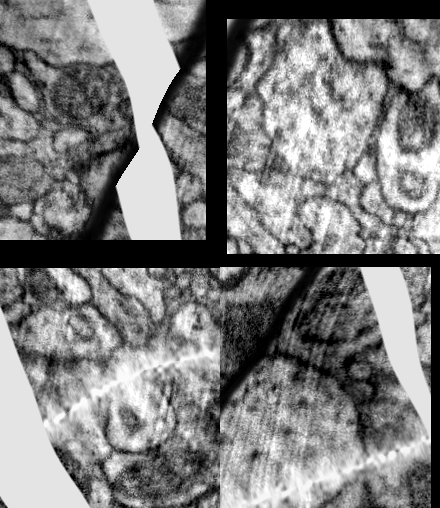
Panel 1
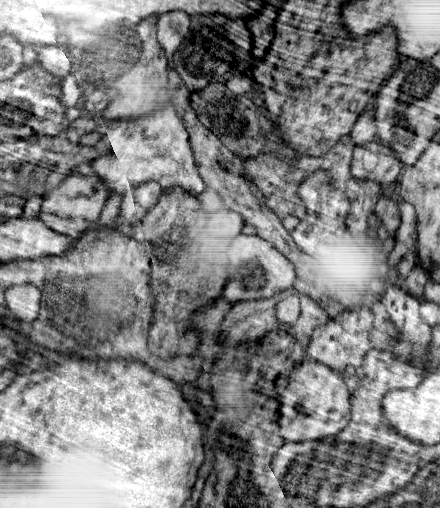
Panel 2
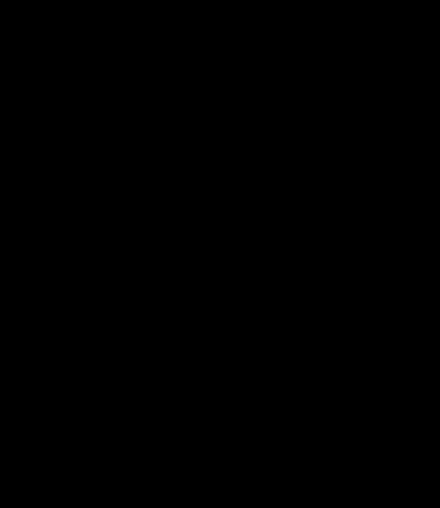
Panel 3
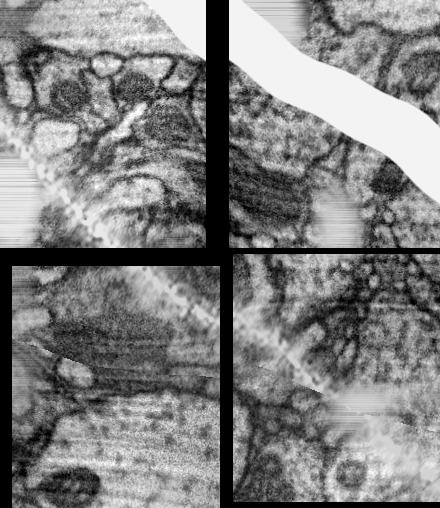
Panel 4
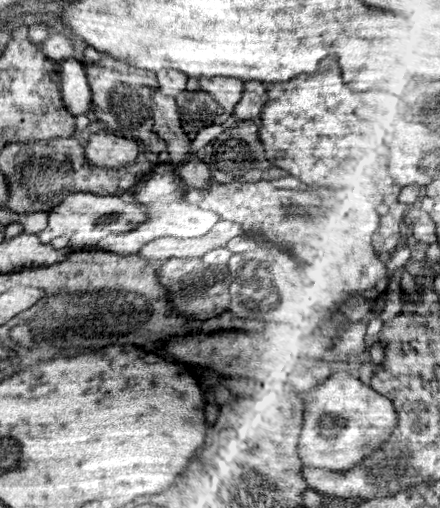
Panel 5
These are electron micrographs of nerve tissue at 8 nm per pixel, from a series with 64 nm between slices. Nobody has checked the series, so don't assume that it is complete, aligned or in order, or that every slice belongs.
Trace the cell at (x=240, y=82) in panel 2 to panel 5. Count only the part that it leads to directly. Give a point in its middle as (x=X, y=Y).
(x=204, y=138)

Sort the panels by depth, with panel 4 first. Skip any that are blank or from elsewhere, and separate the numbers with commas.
4, 5, 1, 2

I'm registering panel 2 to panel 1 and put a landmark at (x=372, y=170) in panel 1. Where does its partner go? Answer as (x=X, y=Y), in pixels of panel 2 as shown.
(x=371, y=130)

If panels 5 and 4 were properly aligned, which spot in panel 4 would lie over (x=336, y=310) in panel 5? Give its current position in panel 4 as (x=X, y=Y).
(x=307, y=324)

